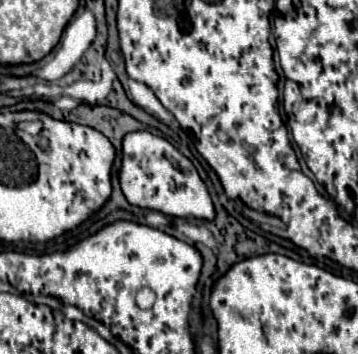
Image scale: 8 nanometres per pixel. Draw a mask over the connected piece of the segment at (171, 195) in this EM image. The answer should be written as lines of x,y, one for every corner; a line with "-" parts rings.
134,131
124,137
118,179
124,195
128,195
128,201
136,207
160,211
172,217
214,219
212,199
190,159
186,159
166,139
148,131

